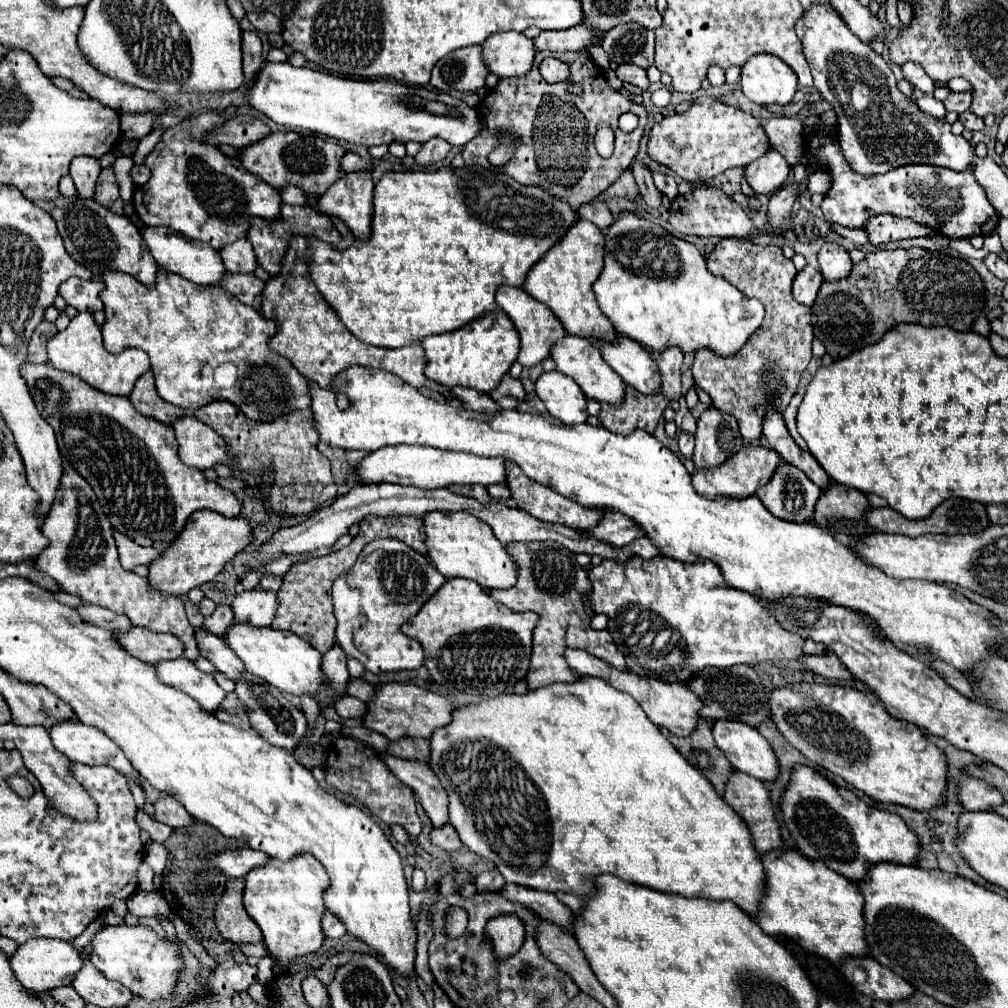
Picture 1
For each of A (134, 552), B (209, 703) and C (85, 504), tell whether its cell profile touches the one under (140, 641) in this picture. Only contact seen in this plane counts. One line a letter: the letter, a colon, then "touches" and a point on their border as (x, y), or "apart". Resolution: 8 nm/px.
A: apart
B: touches (168, 659)
C: touches (164, 632)

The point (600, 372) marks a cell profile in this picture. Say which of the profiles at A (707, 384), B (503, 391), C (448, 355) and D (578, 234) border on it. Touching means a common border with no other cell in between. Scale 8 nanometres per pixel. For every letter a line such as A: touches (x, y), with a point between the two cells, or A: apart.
A: apart
B: apart
C: apart
D: touches (580, 337)

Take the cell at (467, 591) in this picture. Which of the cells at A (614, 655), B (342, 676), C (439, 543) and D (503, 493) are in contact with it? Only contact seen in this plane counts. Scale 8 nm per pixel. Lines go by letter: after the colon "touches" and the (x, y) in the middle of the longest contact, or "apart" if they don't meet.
A: touches (520, 612)
B: apart
C: touches (469, 579)
D: apart

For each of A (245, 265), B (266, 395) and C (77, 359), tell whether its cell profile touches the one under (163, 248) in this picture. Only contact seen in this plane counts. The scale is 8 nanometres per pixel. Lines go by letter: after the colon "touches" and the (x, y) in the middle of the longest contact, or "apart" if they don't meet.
A: touches (222, 261)
B: touches (188, 279)
C: apart

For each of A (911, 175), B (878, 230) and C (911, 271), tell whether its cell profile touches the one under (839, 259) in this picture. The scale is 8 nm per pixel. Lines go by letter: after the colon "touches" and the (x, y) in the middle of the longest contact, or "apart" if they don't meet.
A: apart
B: apart
C: touches (842, 277)

